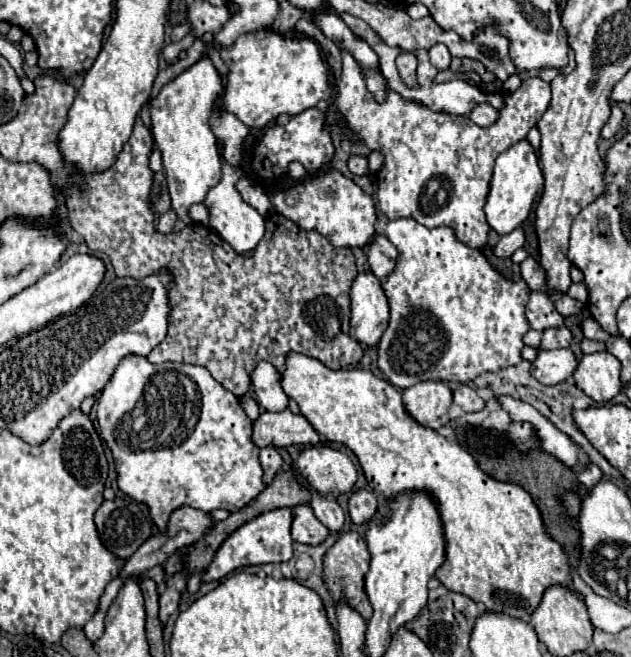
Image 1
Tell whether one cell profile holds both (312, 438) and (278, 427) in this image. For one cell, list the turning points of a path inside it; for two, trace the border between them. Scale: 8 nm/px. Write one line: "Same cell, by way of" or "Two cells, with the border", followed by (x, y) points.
Same cell, by way of (276, 432)

